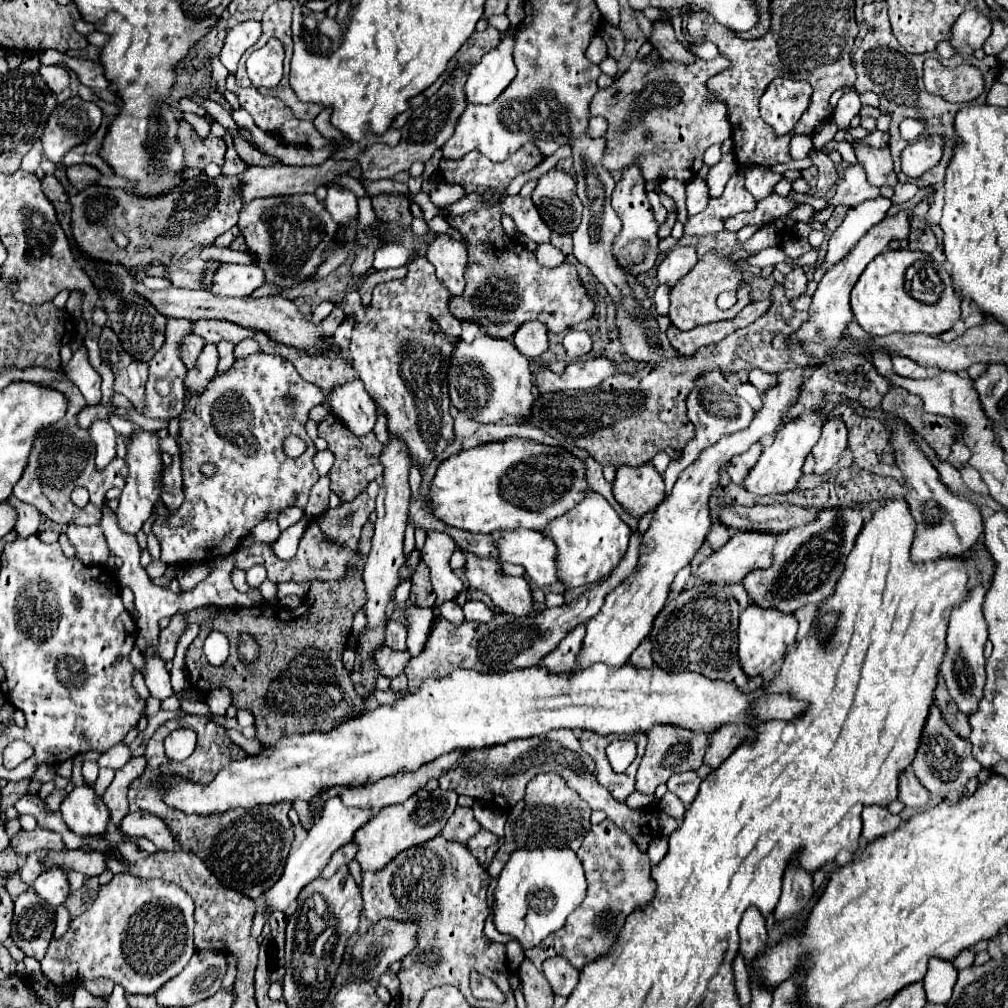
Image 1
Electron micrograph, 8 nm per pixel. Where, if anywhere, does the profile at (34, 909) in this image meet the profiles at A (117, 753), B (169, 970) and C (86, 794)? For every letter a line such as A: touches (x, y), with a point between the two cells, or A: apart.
A: apart
B: touches (46, 949)
C: apart

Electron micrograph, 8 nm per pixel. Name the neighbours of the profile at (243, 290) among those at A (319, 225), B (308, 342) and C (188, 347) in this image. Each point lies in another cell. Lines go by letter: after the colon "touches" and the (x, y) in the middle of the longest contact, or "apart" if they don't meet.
A: touches (263, 271)
B: touches (228, 296)
C: apart

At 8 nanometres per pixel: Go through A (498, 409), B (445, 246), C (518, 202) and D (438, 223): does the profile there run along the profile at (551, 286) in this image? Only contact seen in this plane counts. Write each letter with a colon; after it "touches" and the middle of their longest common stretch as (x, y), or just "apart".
A: touches (495, 337)
B: touches (464, 276)
C: touches (498, 208)
D: touches (459, 231)

